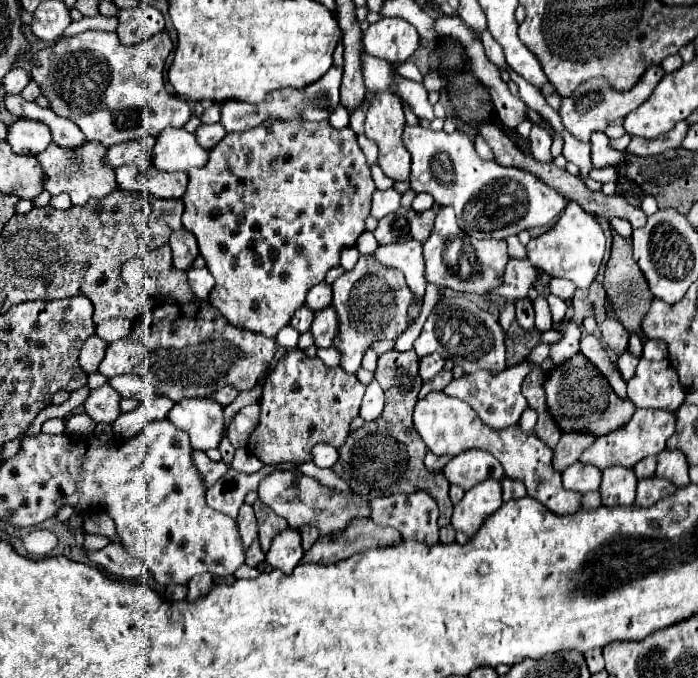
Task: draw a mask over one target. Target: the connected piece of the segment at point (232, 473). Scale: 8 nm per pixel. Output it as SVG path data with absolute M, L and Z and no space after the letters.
M264 464L262 470L254 474L244 474L234 468L230 468L216 484L208 490L208 504L220 512L228 512L230 516L238 516L238 508L244 504L244 496L250 490L256 490L262 478L272 474L278 464Z

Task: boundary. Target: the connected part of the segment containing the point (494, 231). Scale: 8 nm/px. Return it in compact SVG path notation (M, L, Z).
M406 124L402 140L412 156L410 186L416 192L430 194L440 206L452 206L460 230L470 238L502 240L534 226L546 226L568 204L560 192L544 184L532 172L514 166L500 166L496 160L482 160L474 150L472 138L460 130L446 134L422 128L420 124Z

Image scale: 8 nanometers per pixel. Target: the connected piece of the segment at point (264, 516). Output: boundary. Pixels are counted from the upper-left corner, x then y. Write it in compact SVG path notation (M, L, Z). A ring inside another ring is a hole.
M260 500L254 502L254 512L256 512L256 518L258 518L258 526L260 526L260 544L262 544L262 550L266 552L272 544L272 538L278 532L288 528L288 522L286 522L286 518L278 516L272 508L268 508Z

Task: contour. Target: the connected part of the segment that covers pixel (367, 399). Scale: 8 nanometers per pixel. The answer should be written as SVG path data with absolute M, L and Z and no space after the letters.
M372 380L370 386L366 388L366 394L364 394L364 400L362 400L362 408L360 408L360 416L366 422L376 420L382 414L382 408L384 408L384 392L378 386L378 382Z

